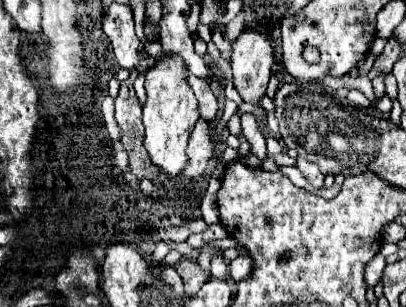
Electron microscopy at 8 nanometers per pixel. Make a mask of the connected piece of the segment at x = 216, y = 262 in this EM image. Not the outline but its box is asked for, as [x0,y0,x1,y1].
[210,257,228,279]

